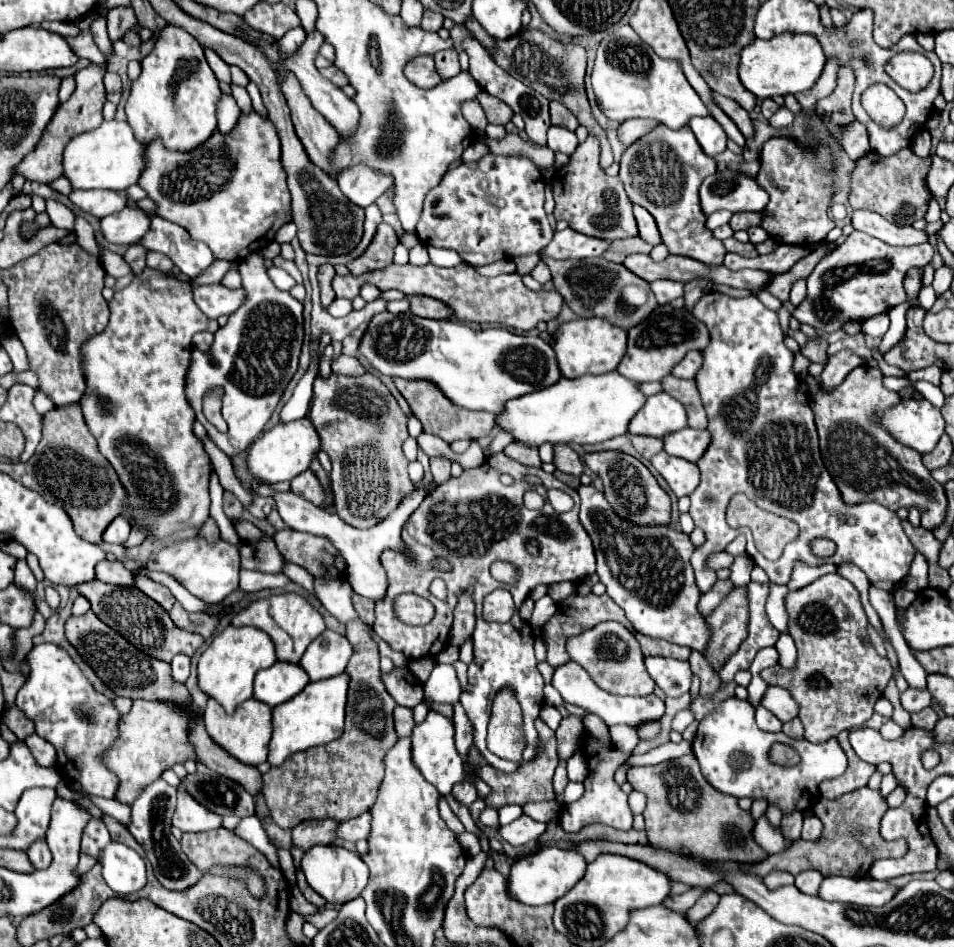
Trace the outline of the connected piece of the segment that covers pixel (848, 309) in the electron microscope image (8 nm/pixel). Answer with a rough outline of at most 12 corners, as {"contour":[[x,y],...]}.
{"contour":[[851,232],[807,278],[793,316],[819,332],[909,300],[931,244]]}

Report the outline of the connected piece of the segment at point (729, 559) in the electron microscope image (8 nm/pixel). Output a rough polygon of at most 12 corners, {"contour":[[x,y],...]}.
{"contour":[[719,552],[709,560],[711,568],[729,568],[733,556]]}

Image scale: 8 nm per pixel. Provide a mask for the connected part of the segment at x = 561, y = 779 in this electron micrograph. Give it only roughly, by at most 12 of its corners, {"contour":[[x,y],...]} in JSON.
{"contour":[[565,762],[555,770],[555,792],[561,794],[569,782]]}

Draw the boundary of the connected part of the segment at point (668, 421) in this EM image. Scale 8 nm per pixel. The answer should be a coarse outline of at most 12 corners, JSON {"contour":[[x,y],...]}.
{"contour":[[649,396],[629,434],[663,438],[687,426],[679,400]]}

